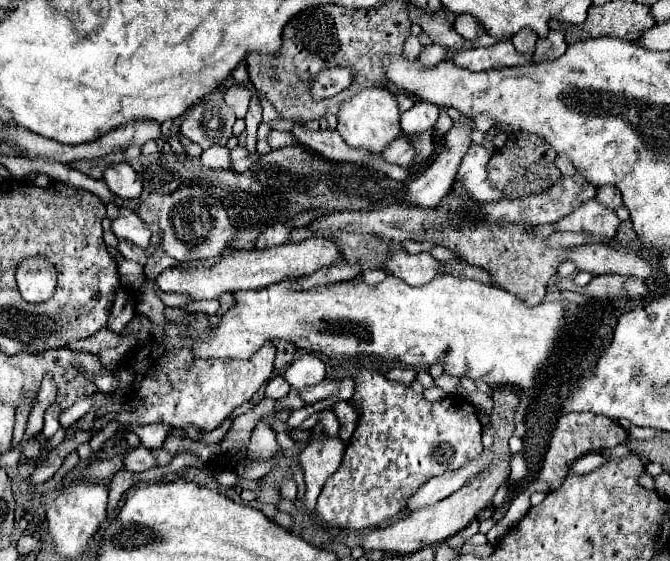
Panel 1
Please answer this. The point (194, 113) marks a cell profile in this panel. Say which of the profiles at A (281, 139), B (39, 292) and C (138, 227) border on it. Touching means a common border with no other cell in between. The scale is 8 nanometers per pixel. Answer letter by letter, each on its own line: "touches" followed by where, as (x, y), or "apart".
A: apart
B: apart
C: apart

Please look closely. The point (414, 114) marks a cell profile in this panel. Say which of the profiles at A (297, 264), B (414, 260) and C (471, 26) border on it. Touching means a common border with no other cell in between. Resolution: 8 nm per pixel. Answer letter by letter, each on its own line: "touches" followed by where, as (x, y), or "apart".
A: apart
B: apart
C: apart

